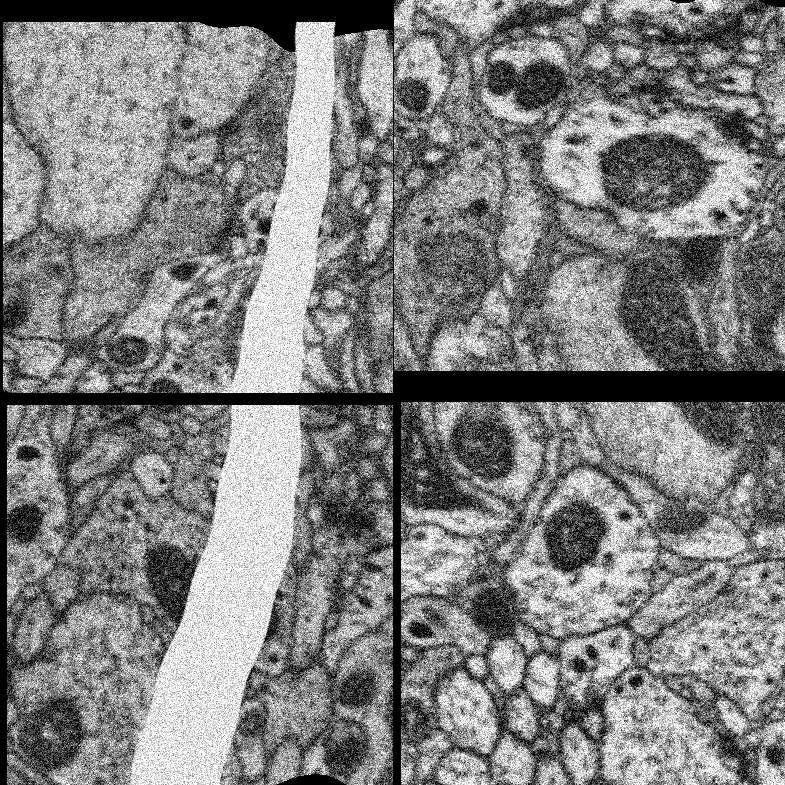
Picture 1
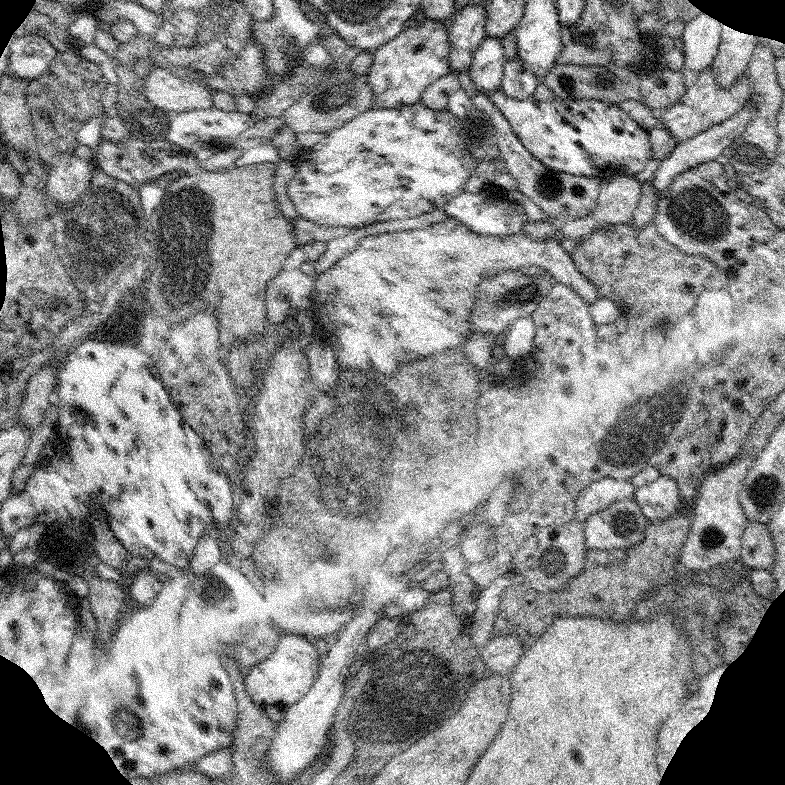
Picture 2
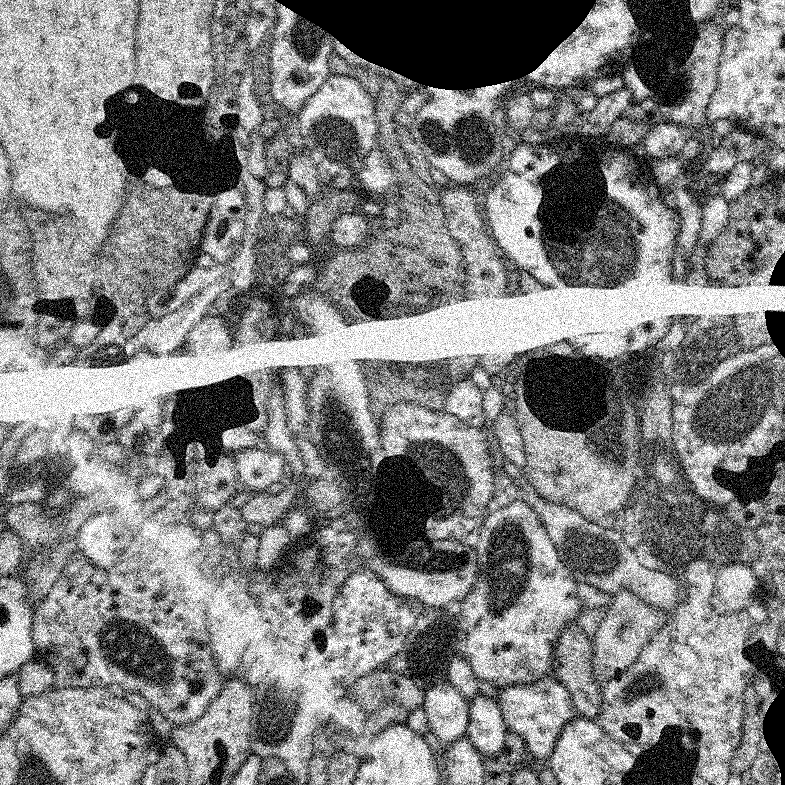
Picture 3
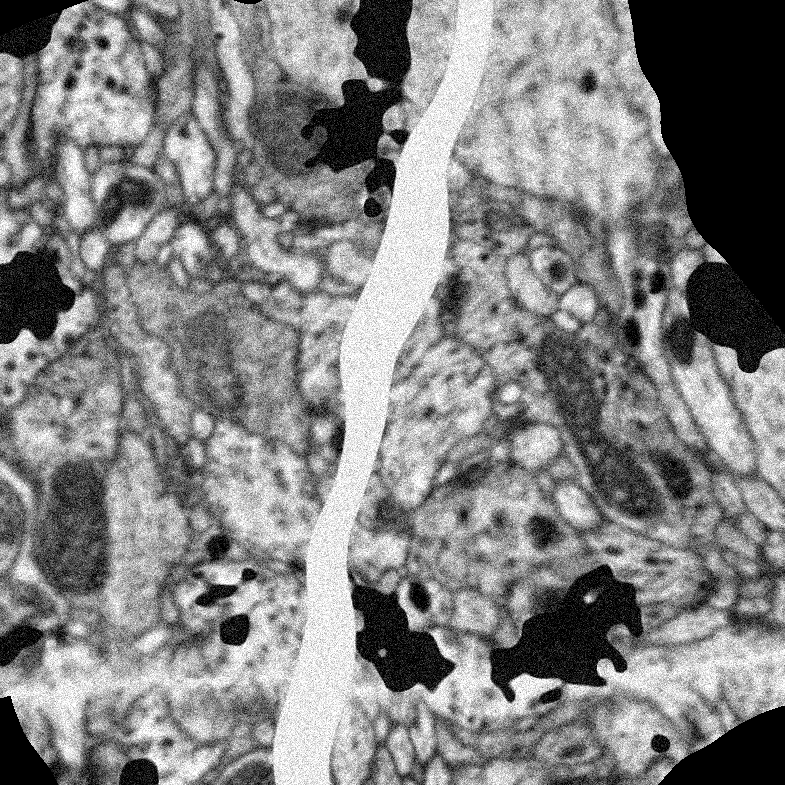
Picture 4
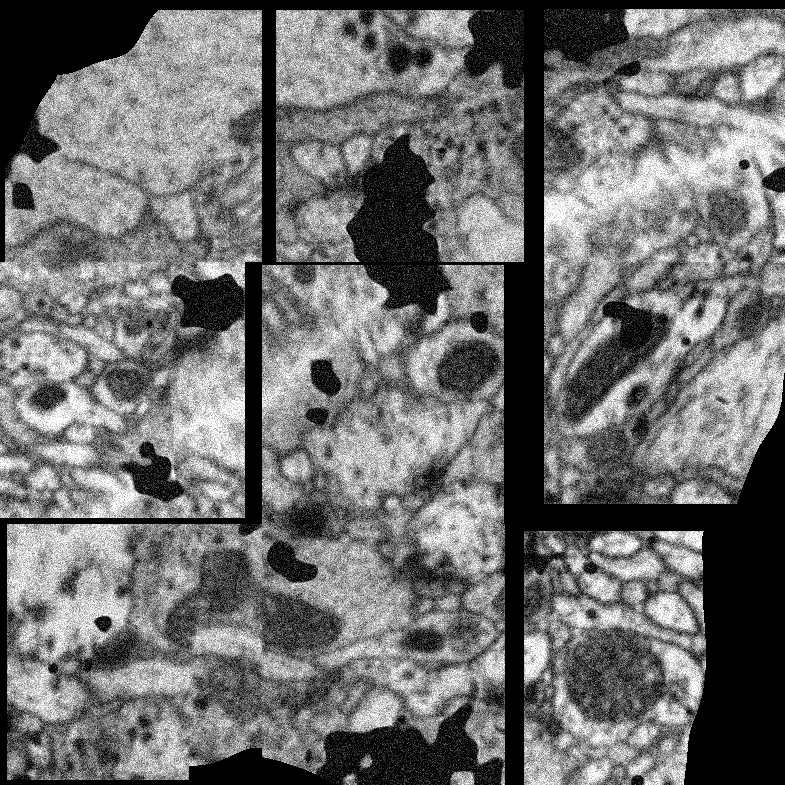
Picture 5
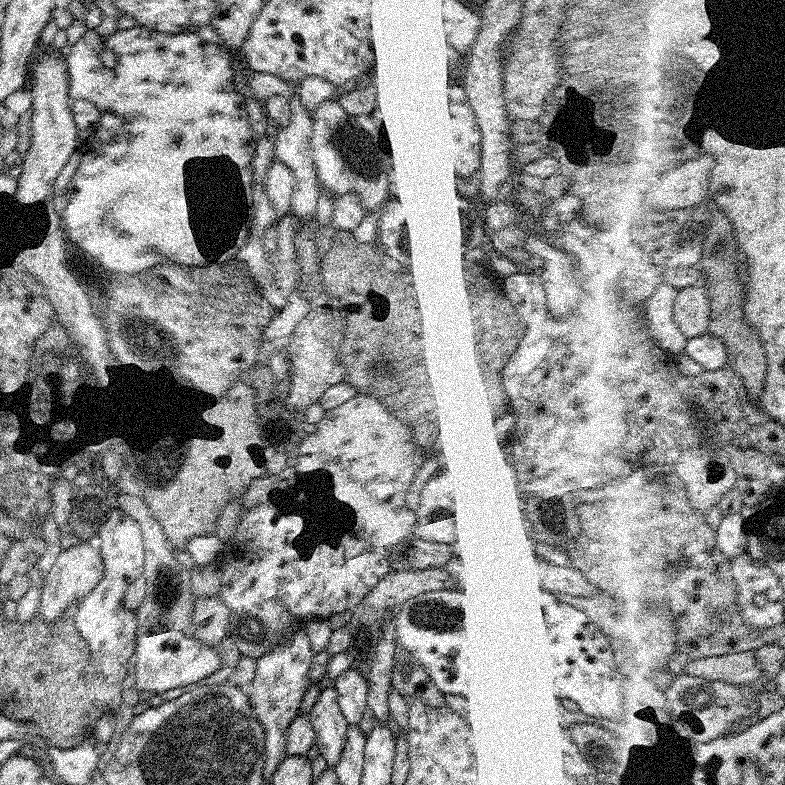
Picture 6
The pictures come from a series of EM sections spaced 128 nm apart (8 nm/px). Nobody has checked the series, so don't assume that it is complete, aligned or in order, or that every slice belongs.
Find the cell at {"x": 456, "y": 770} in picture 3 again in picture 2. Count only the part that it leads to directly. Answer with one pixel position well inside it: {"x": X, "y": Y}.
{"x": 504, "y": 12}

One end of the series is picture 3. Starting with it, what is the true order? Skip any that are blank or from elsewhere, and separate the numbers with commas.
3, 1, 2, 4, 6, 5

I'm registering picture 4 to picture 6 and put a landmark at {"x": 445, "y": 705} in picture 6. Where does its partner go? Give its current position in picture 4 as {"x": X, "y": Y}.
{"x": 482, "y": 747}

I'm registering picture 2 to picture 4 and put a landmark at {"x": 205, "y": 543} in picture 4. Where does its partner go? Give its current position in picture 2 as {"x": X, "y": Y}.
{"x": 326, "y": 227}

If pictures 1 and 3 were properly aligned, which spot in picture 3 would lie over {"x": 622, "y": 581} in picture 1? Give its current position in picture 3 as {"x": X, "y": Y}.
{"x": 552, "y": 630}

